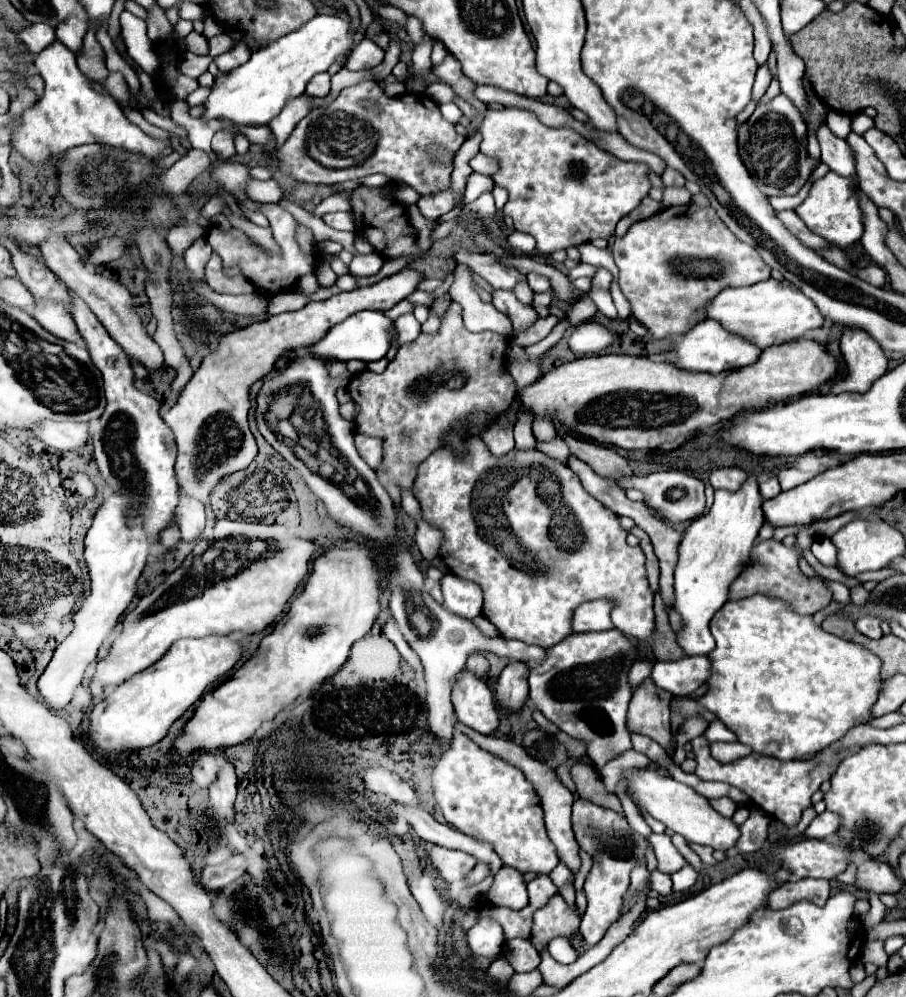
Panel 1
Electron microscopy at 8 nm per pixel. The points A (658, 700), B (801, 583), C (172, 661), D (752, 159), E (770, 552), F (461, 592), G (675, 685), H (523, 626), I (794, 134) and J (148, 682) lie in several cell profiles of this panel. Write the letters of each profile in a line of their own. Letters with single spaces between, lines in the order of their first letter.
A
B E
C J
D I
F
G
H

